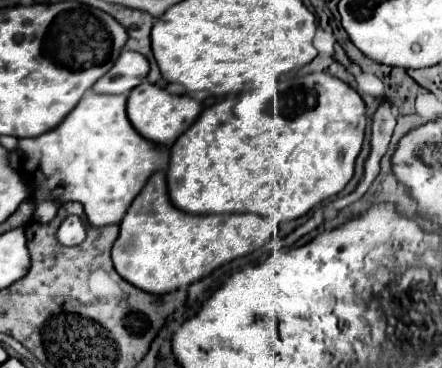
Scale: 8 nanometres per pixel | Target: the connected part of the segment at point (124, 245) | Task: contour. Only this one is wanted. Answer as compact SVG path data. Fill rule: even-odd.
M154 173L120 221L120 233L112 245L112 261L122 279L140 287L142 291L162 295L188 287L194 281L210 275L220 265L260 249L272 239L274 231L276 223L254 213L184 213L176 209L168 197L166 175Z

